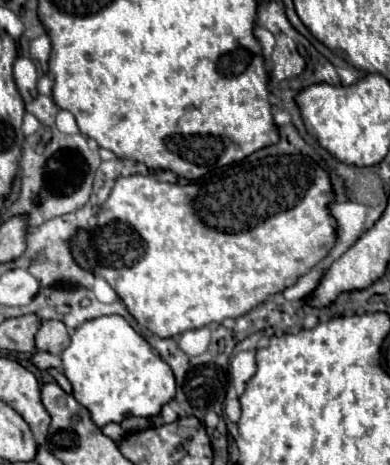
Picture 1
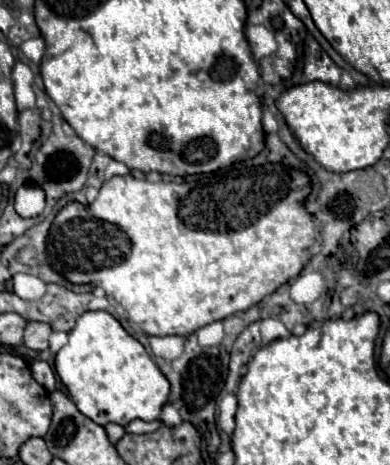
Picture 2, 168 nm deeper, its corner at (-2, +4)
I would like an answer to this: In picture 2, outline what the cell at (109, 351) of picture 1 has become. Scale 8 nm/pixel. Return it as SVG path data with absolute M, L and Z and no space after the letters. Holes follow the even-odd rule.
M85 312L69 332L69 342L55 356L55 370L75 406L93 422L129 424L135 418L157 420L169 396L169 380L145 352L107 312Z

